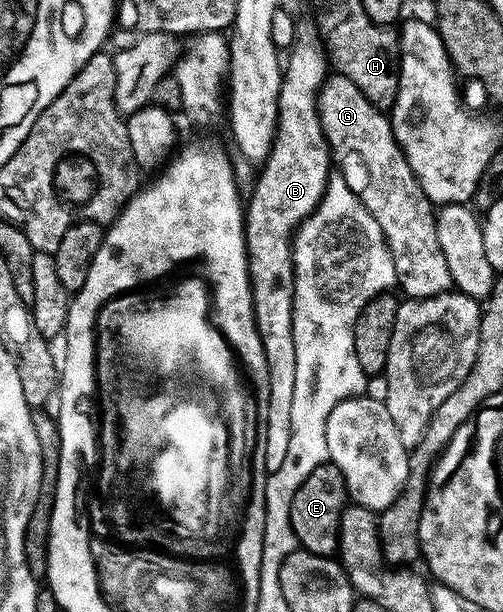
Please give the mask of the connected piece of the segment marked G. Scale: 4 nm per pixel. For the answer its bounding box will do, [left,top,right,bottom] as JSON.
[317,74,453,300]

